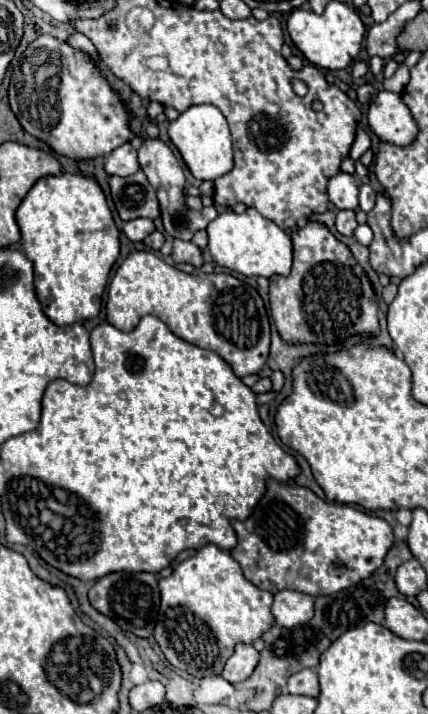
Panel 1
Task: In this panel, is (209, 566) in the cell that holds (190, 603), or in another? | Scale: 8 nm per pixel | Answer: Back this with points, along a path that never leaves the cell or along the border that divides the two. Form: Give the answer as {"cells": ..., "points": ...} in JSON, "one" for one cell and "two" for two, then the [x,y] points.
{"cells":"one","points":[[205,585]]}

